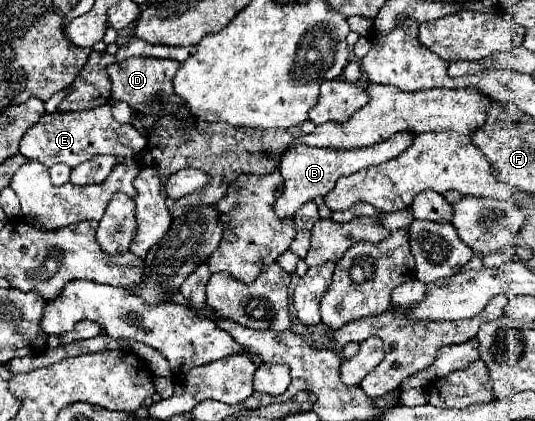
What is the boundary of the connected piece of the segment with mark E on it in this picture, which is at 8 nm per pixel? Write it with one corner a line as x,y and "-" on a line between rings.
105,103
91,111
79,113
49,113
37,125
33,125
27,135
21,139
21,155
27,159
41,161
45,167
55,163
69,163
75,167
93,155
119,155
119,157
135,157
145,149
147,137
141,135
133,125
117,123
111,115
111,105

